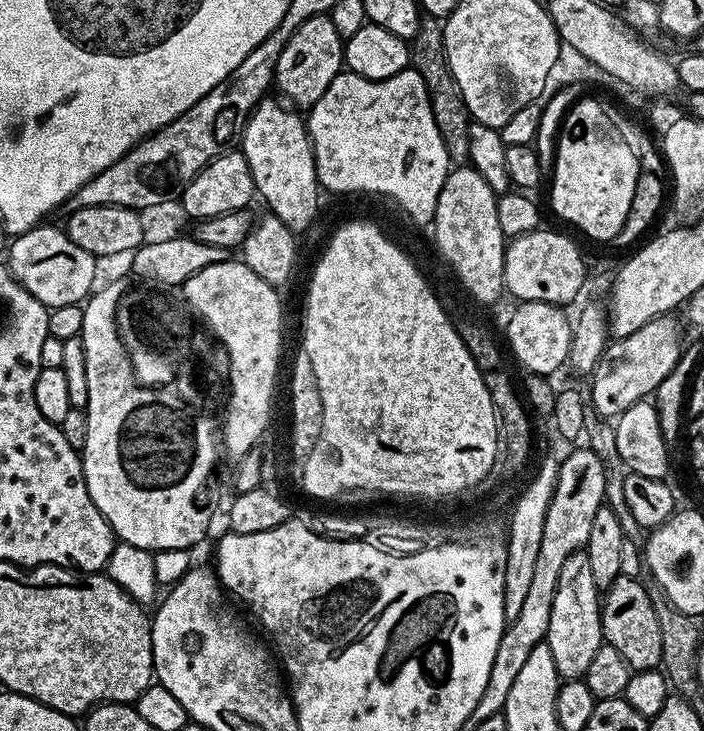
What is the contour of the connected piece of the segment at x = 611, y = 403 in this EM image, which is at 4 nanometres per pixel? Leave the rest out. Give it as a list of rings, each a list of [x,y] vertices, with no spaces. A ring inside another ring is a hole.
[[[675,315],[659,316],[646,326],[634,330],[634,334],[613,339],[600,355],[600,361],[591,373],[591,405],[597,408],[601,418],[619,418],[630,406],[651,397],[656,387],[674,370],[680,361],[680,324]]]

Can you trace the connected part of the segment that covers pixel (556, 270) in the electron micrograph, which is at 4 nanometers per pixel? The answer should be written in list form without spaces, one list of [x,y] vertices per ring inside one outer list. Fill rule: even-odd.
[[[539,228],[513,237],[505,247],[504,284],[507,293],[517,301],[545,301],[567,306],[576,298],[587,273],[583,251],[564,234]]]

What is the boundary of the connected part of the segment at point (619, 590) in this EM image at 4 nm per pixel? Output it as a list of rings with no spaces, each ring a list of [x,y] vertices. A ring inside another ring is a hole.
[[[621,575],[602,596],[600,621],[604,631],[604,643],[614,646],[622,658],[636,672],[650,671],[661,667],[662,641],[658,616],[651,604],[647,587],[635,576]]]

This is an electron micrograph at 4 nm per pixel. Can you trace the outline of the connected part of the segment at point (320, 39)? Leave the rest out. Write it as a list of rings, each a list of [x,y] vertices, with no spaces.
[[[331,15],[306,18],[298,30],[286,42],[282,54],[276,63],[275,91],[280,91],[289,105],[300,110],[311,110],[326,94],[326,86],[334,82],[334,78],[344,68],[344,40],[334,30],[334,22]]]

